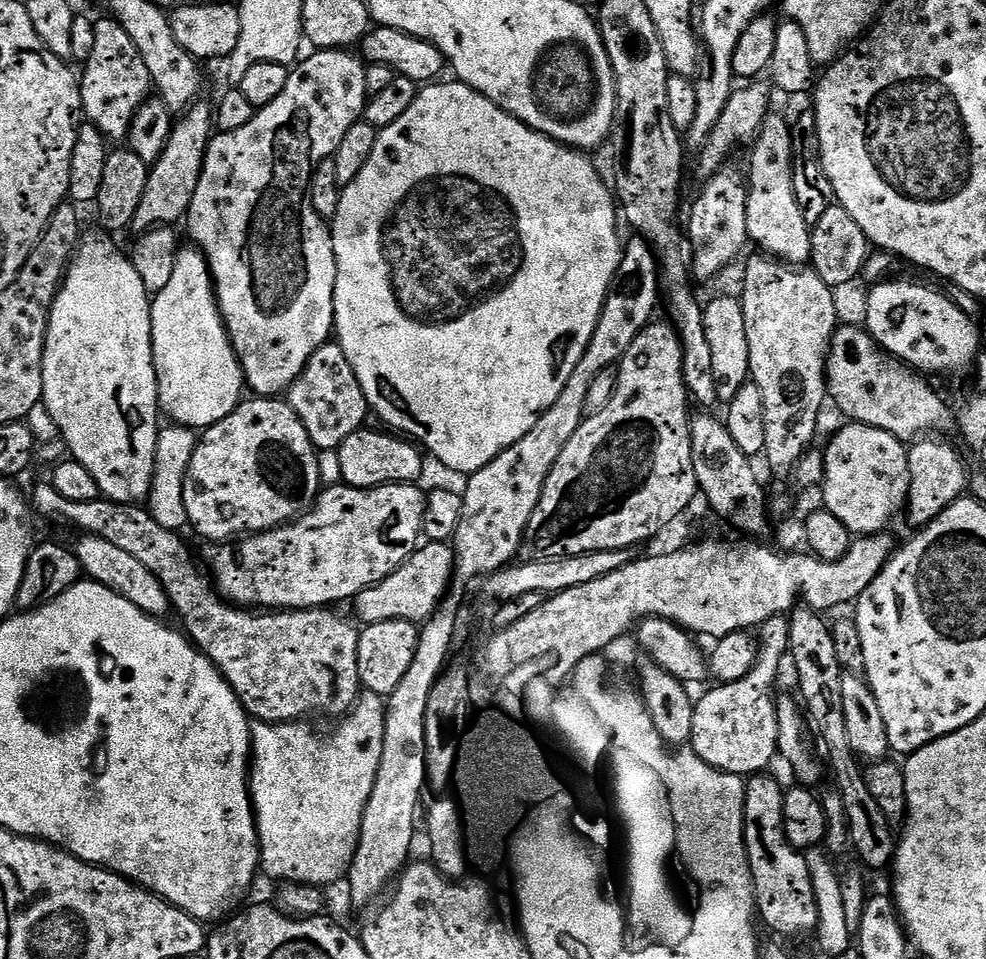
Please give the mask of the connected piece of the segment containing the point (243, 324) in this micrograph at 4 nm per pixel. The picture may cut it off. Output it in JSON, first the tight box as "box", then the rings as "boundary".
{"box":[186,48,368,398],"boundary":[[[329,48],[327,50],[316,50],[311,54],[313,56],[305,55],[289,71],[288,81],[286,82],[286,90],[282,90],[282,94],[278,94],[278,98],[274,98],[274,102],[270,102],[270,106],[259,109],[255,116],[250,118],[250,122],[246,122],[246,126],[242,126],[242,130],[234,130],[233,132],[217,131],[212,139],[208,142],[208,149],[204,155],[204,165],[202,166],[202,174],[198,178],[198,190],[194,194],[194,202],[190,206],[188,215],[186,217],[186,225],[188,224],[188,232],[193,236],[195,243],[199,245],[205,256],[208,258],[208,267],[212,269],[212,283],[216,285],[216,299],[219,303],[221,313],[226,321],[227,327],[230,329],[232,342],[236,346],[236,355],[240,358],[240,365],[244,371],[244,382],[249,389],[252,388],[257,397],[260,398],[276,398],[281,394],[287,393],[289,386],[294,383],[297,378],[302,374],[302,370],[306,366],[306,362],[310,362],[310,358],[314,354],[314,350],[318,350],[323,344],[329,343],[330,337],[334,332],[334,325],[336,323],[336,315],[334,314],[334,286],[336,285],[336,259],[334,258],[334,246],[332,245],[332,233],[329,225],[322,219],[320,215],[314,210],[312,205],[312,175],[316,172],[316,167],[324,160],[330,160],[336,155],[338,146],[342,143],[342,138],[350,130],[350,126],[354,126],[354,122],[358,122],[364,115],[364,106],[368,102],[368,91],[366,90],[366,64],[359,55],[355,56],[355,51],[341,50],[339,48]]]}

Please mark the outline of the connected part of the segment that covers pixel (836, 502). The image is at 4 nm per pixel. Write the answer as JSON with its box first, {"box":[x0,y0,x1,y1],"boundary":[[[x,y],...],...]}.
{"box":[822,423,910,536],"boundary":[[[845,423],[845,428],[840,428],[832,436],[828,450],[823,451],[824,475],[822,487],[824,490],[824,508],[838,522],[848,527],[849,533],[860,536],[875,536],[883,533],[884,528],[891,522],[892,516],[901,515],[902,509],[908,502],[910,490],[910,466],[908,465],[908,448],[905,441],[894,438],[886,430],[878,430],[874,426]]]}

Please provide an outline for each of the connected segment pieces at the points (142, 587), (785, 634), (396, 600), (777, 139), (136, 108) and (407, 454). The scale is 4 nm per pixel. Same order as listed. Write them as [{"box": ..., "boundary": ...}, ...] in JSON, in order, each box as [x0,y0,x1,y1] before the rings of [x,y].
[{"box":[74,534,172,618],"boundary":[[[87,534],[79,538],[81,540],[74,544],[74,551],[80,563],[80,571],[89,581],[106,586],[114,594],[126,598],[126,602],[138,606],[138,610],[148,616],[164,618],[164,615],[172,612],[172,603],[162,582],[158,582],[157,576],[143,562],[138,562],[138,558],[133,558],[131,554],[126,554],[126,550],[106,542],[106,538]]]},{"box":[690,615,790,778],"boundary":[[[787,615],[775,616],[767,620],[758,628],[758,655],[756,665],[742,678],[733,684],[717,683],[704,697],[695,701],[694,730],[690,741],[691,751],[695,752],[702,762],[706,762],[711,768],[719,772],[728,772],[732,776],[751,778],[757,774],[769,771],[772,759],[777,759],[780,750],[780,726],[776,705],[778,703],[778,691],[776,692],[776,671],[780,668],[780,659],[789,655],[790,626]]]},{"box":[354,542,453,626],"boundary":[[[444,542],[425,543],[417,547],[411,558],[402,566],[398,566],[398,570],[394,570],[394,574],[362,590],[354,597],[356,612],[360,615],[359,623],[365,625],[387,620],[405,620],[417,626],[423,625],[424,621],[429,620],[440,607],[450,591],[453,580],[453,549]]]},{"box":[746,114,812,266],"boundary":[[[770,114],[764,119],[764,125],[760,127],[760,134],[751,145],[752,161],[746,167],[746,179],[748,181],[748,205],[746,206],[746,226],[748,227],[748,239],[754,245],[757,244],[761,253],[769,257],[775,257],[785,264],[804,266],[812,258],[812,230],[802,218],[802,206],[798,206],[798,198],[794,192],[794,174],[792,173],[792,133],[791,123],[787,124],[782,117]]]},{"box":[79,18,153,142],"boundary":[[[111,18],[97,19],[95,26],[94,50],[90,58],[83,61],[84,76],[82,72],[79,77],[82,116],[109,141],[124,142],[128,139],[134,118],[153,95],[150,70],[146,70],[146,62],[142,60],[138,46],[134,46],[134,38],[122,30],[119,22]]]},{"box":[338,427,424,488],"boundary":[[[363,427],[360,431],[350,434],[350,438],[346,438],[346,442],[340,444],[338,451],[342,462],[342,481],[350,488],[410,484],[419,481],[419,476],[424,472],[424,460],[420,457],[421,449],[415,443],[384,430],[372,432]]]}]

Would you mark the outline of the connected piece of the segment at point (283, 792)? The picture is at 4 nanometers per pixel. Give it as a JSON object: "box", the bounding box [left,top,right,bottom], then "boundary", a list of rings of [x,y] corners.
{"box":[250,691,386,886],"boundary":[[[365,691],[352,711],[339,721],[333,732],[326,735],[326,743],[318,744],[310,734],[317,729],[308,722],[287,724],[252,724],[252,758],[250,761],[250,791],[252,807],[256,813],[256,832],[260,835],[260,868],[272,880],[284,884],[310,884],[325,886],[345,879],[348,865],[360,841],[360,823],[366,802],[374,790],[378,762],[382,758],[384,737],[384,710],[386,700]]]}

